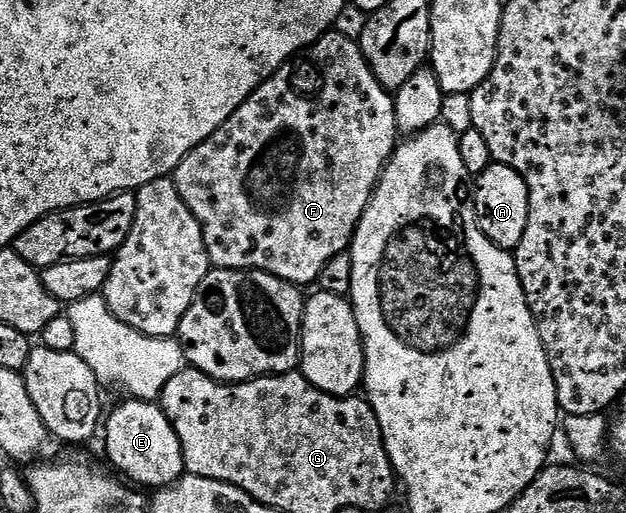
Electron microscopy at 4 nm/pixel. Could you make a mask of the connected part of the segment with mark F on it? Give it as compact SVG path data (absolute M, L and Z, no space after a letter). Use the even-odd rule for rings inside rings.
M329 30L309 44L303 52L286 61L269 80L263 80L250 94L250 98L246 98L246 102L242 102L242 106L238 106L238 110L234 110L234 114L230 114L230 118L226 118L226 122L218 126L218 130L214 130L210 138L203 140L176 167L174 179L178 194L182 194L186 206L202 226L208 258L215 267L247 268L254 272L269 272L297 286L315 285L322 274L322 266L326 266L326 262L330 262L334 254L342 254L351 249L356 227L360 225L362 214L368 209L368 203L372 201L380 184L384 167L388 165L388 160L397 147L398 129L394 118L393 93L378 82L357 41L346 38L335 30Z

